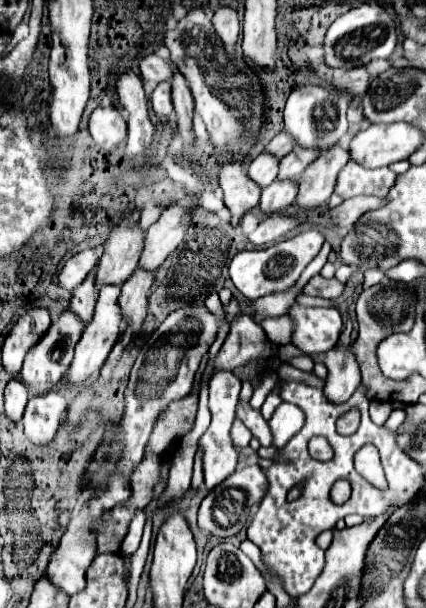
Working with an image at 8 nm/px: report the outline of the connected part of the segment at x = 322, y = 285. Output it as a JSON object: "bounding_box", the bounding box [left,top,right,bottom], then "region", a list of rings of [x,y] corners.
{"bounding_box":[305,275,343,299],"region":[[[315,275],[305,287],[305,295],[315,295],[323,299],[337,299],[343,293],[343,283],[339,283],[335,277],[333,279],[323,279],[321,275]]]}

